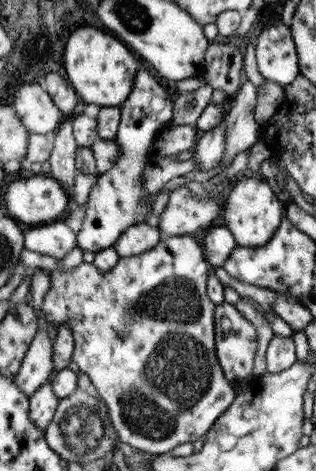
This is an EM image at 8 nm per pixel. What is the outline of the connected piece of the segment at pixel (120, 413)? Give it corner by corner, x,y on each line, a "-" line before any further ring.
188,234
176,237
160,238
160,240
146,252
119,258
118,262
107,271
99,271
93,263
80,263
72,270
43,271
49,276
50,286
42,299
41,313
45,318
46,326
52,321
57,326
68,325
73,336
73,351
71,362
78,365
78,370
88,377
97,396
106,405
108,417
116,431
117,440
129,450
142,451
147,454
169,453
182,442
192,443
212,427
217,418
233,403
235,394
227,379
222,374
215,356
213,339
213,312
215,304
207,297
205,286
208,274
206,272
205,256
198,243

